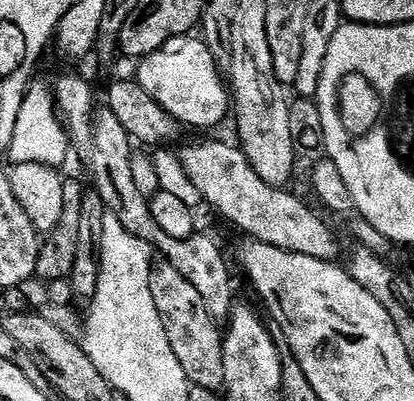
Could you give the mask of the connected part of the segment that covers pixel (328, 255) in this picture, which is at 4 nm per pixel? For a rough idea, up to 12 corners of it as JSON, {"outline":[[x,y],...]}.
{"outline":[[237,145],[177,151],[203,203],[247,238],[335,261],[338,238]]}

